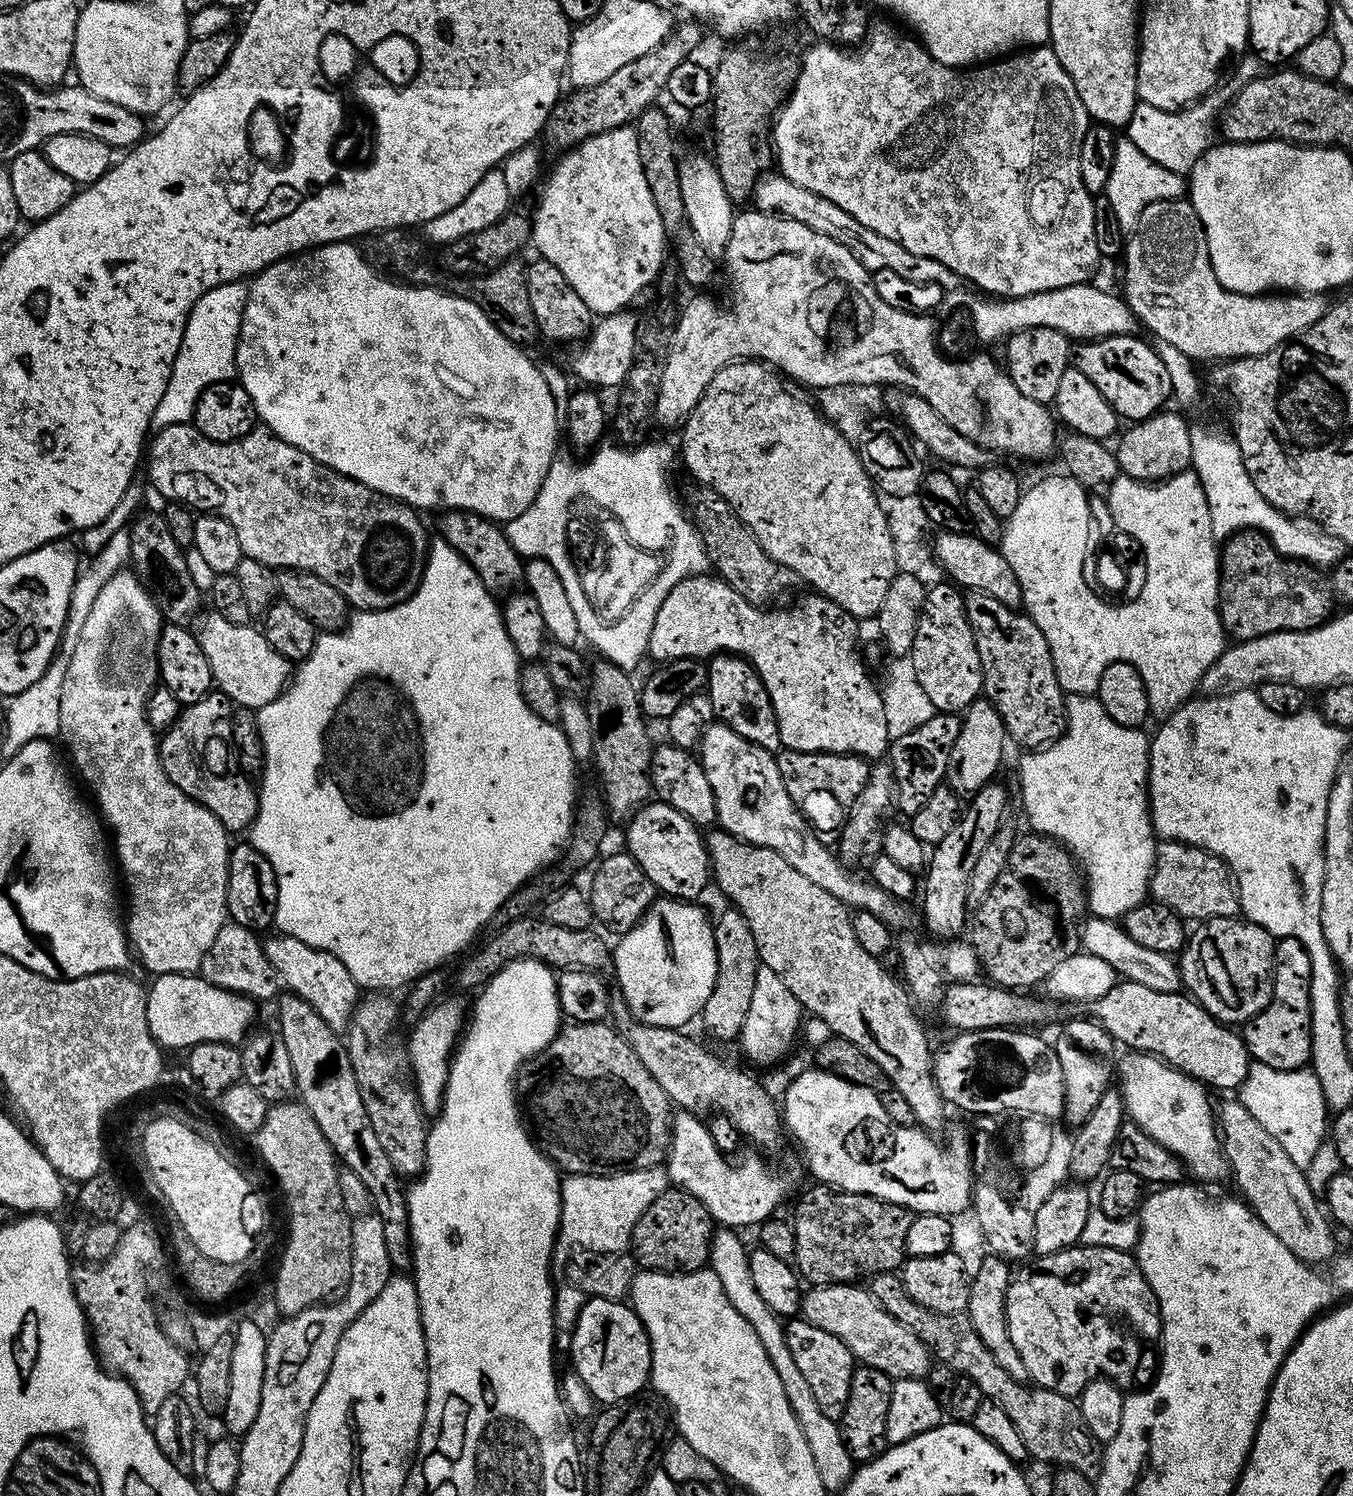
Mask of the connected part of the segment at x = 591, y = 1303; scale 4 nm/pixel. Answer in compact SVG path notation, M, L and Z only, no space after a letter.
M597 1296L585 1299L570 1339L571 1371L582 1378L593 1401L600 1403L601 1400L607 1406L619 1406L625 1400L639 1397L643 1393L640 1391L649 1387L652 1343L631 1303Z

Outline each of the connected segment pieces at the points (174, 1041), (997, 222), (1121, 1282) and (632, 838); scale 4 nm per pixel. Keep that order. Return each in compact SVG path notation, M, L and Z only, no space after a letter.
M199 974L162 976L153 981L147 989L146 1022L161 1049L187 1050L206 1042L239 1045L253 1031L257 1001L214 986Z
M873 23L863 46L856 46L849 50L847 47L837 46L831 42L816 42L816 45L805 56L802 56L800 70L794 77L788 98L780 105L770 124L770 143L774 149L774 160L778 165L780 175L790 178L790 182L798 182L798 186L806 186L806 190L814 190L814 194L822 194L822 198L830 198L830 202L834 202L834 206L842 206L842 210L846 210L846 214L850 214L850 218L858 218L858 222L862 222L862 226L866 226L866 230L874 230L874 234L882 234L882 238L890 238L894 242L898 242L908 252L909 256L925 256L938 261L939 264L946 266L954 274L958 274L961 281L968 283L969 280L970 283L977 284L981 289L976 288L981 293L991 294L996 298L1009 298L1085 283L1089 279L1088 272L1094 271L1102 263L1098 242L1094 234L1094 206L1092 205L1094 196L1093 193L1086 190L1086 186L1082 186L1082 174L1078 170L1078 154L1082 146L1082 138L1088 133L1090 127L1090 117L1086 106L1082 106L1082 98L1078 98L1078 90L1074 90L1074 82L1070 82L1070 74L1066 74L1066 70L1062 70L1062 62L1058 62L1058 58L1052 52L1051 47L1033 46L1027 50L1020 50L1015 54L997 59L995 62L985 62L979 66L948 68L942 62L934 59L925 50L919 39L913 38L911 35L908 36L903 36L892 24Z
M1072 1245L1062 1251L1052 1255L1039 1256L1029 1261L1024 1272L1025 1276L1017 1275L1012 1283L1008 1285L1006 1294L1006 1324L1010 1326L1010 1342L1014 1342L1014 1350L1022 1357L1022 1362L1028 1371L1028 1380L1035 1387L1054 1390L1063 1396L1073 1398L1079 1397L1081 1391L1090 1380L1111 1380L1117 1384L1121 1390L1132 1390L1137 1386L1147 1386L1152 1383L1158 1371L1158 1349L1161 1347L1160 1329L1162 1321L1160 1319L1160 1307L1156 1301L1154 1290L1150 1286L1148 1279L1142 1274L1140 1264L1137 1263L1135 1255L1129 1251L1115 1249L1114 1247L1096 1247Z
M649 802L637 808L627 824L626 851L636 859L638 866L642 866L654 887L668 898L689 902L700 898L696 896L702 895L704 887L710 884L710 861L701 829L678 810L659 802Z

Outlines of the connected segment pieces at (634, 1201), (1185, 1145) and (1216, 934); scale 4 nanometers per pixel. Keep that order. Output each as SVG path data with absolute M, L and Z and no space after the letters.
M660 1166L606 1176L565 1175L560 1185L559 1243L573 1244L576 1250L586 1252L623 1253L629 1247L634 1226L638 1218L642 1218L646 1206L669 1187L667 1171Z
M1128 1050L1123 1054L1125 1056L1121 1060L1119 1057L1114 1072L1118 1077L1127 1119L1137 1124L1150 1138L1154 1138L1154 1142L1173 1152L1185 1169L1197 1176L1197 1181L1220 1180L1224 1175L1227 1177L1230 1169L1222 1151L1217 1113L1208 1097L1209 1089L1193 1076L1179 1072L1149 1052Z
M1236 916L1206 920L1197 928L1178 956L1180 983L1185 989L1197 984L1204 991L1198 1003L1214 1019L1229 1026L1243 1026L1272 1001L1276 940L1262 926Z

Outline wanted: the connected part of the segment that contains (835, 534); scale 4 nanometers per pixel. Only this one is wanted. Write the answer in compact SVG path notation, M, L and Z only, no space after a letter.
M737 362L718 370L718 374L714 374L714 378L706 386L704 396L698 402L698 406L694 406L694 410L682 425L684 433L680 436L680 448L678 444L679 459L680 456L684 459L689 474L696 479L693 481L697 485L712 488L719 496L726 498L728 505L736 511L738 519L760 541L766 554L770 554L770 558L774 558L782 567L789 568L803 583L805 580L812 587L809 589L813 593L833 600L838 606L842 606L842 610L846 610L857 618L875 617L897 573L894 542L891 538L890 526L887 525L887 514L882 512L877 489L874 487L872 479L869 478L853 441L846 439L812 400L803 400L798 393L791 392L783 382L785 383L775 371L769 370L760 362Z

